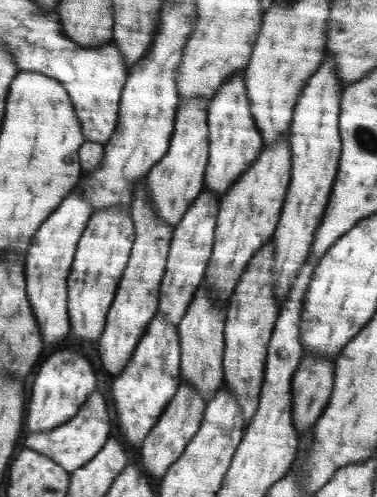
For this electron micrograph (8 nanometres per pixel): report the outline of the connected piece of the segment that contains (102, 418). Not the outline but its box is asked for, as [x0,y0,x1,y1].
[21,392,115,472]

